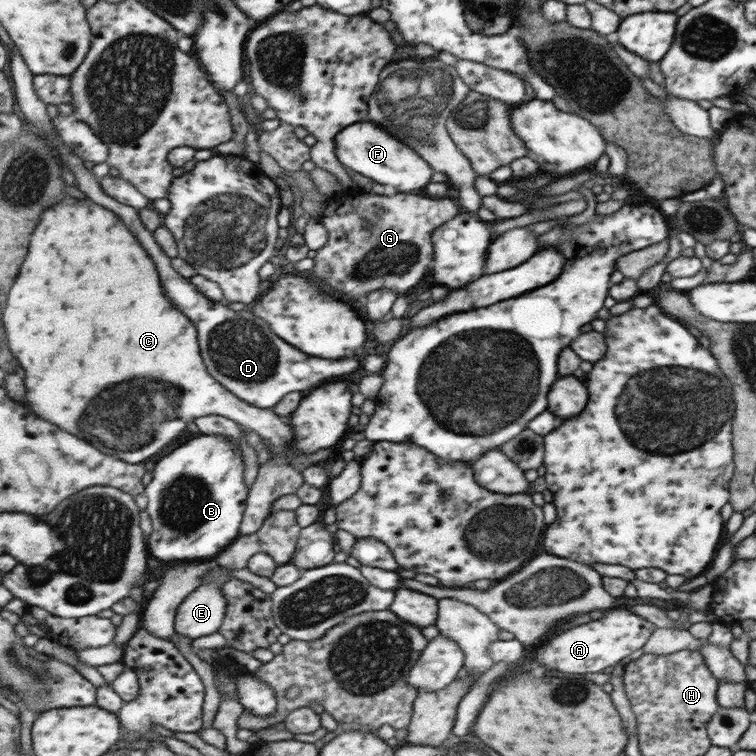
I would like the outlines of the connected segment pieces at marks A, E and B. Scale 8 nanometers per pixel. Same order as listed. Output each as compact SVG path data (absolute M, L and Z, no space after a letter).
M611 608L605 612L603 618L575 626L571 630L565 630L551 638L539 654L535 654L537 666L543 666L547 670L555 670L561 674L591 674L601 672L607 666L613 666L625 654L641 648L648 636L656 629L655 624L623 610L623 608Z
M221 576L209 585L199 585L179 604L174 616L174 632L192 641L218 632L226 612L222 584L231 576Z
M198 433L197 438L191 438L187 440L185 444L181 444L179 448L175 448L171 454L163 456L155 466L151 466L149 470L152 474L151 482L146 486L145 494L149 497L149 502L146 508L146 512L149 512L151 518L151 534L147 538L150 555L161 562L171 562L171 560L213 560L215 554L219 554L225 546L231 544L231 540L241 532L239 522L242 522L243 508L246 508L245 498L248 493L243 486L243 478L241 478L241 472L243 472L243 464L241 464L241 456L239 452L231 446L231 438L223 438L223 436L209 436Z

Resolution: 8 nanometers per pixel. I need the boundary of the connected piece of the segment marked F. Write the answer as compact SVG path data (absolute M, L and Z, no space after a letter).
M356 122L346 126L335 138L338 161L377 184L393 186L399 193L423 188L431 178L429 166L407 148L407 142L399 144L391 136L395 138L395 134L387 134L371 122Z

